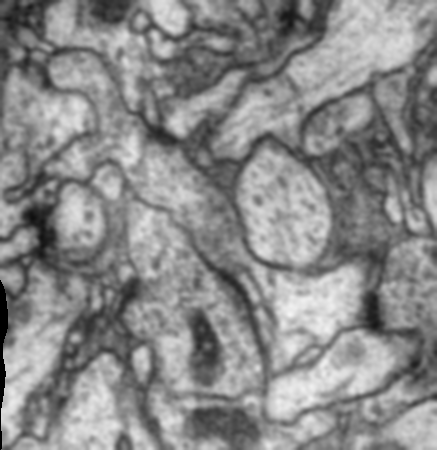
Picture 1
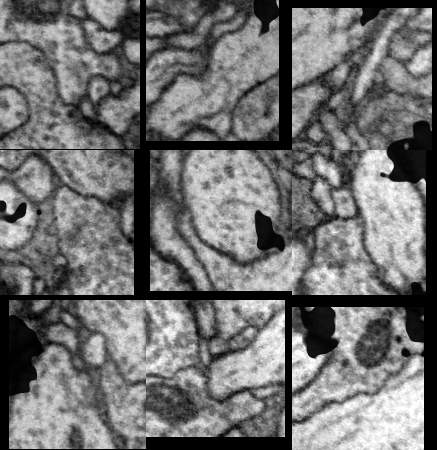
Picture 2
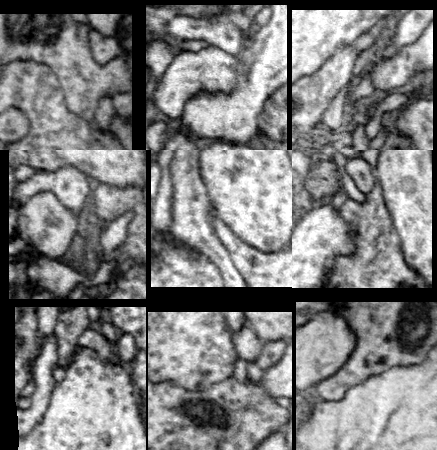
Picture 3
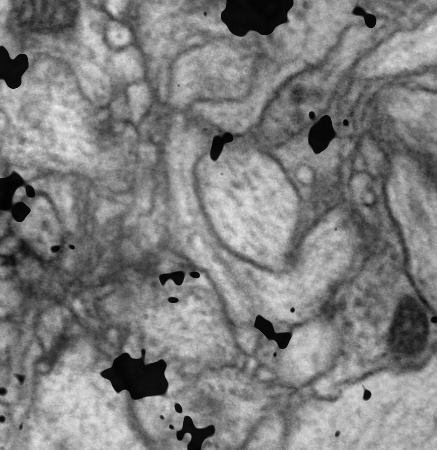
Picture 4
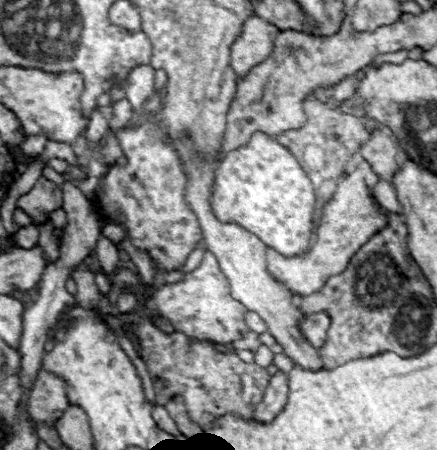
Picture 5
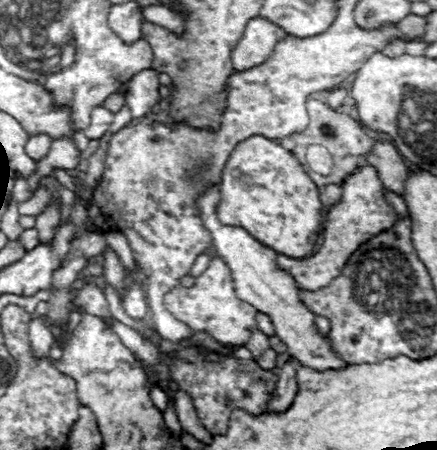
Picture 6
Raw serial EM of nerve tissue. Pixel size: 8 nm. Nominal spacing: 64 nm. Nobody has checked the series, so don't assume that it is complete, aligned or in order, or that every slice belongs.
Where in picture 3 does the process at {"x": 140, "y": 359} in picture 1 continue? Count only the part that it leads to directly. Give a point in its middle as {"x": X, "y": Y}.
{"x": 127, "y": 348}

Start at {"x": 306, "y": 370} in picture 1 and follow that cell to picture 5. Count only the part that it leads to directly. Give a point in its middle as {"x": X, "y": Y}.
{"x": 315, "y": 326}

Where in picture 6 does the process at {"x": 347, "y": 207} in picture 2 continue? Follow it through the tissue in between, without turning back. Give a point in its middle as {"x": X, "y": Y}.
{"x": 362, "y": 212}

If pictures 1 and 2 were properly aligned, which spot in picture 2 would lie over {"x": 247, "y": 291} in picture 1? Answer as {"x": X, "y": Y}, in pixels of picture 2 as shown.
{"x": 193, "y": 274}

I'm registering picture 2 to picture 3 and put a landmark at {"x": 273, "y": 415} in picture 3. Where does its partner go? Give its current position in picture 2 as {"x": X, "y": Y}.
{"x": 236, "y": 403}

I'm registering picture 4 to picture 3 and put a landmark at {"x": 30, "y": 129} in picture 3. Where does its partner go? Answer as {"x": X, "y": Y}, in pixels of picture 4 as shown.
{"x": 44, "y": 115}

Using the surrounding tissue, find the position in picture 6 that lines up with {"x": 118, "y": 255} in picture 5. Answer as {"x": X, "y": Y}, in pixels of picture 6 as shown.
{"x": 122, "y": 259}

